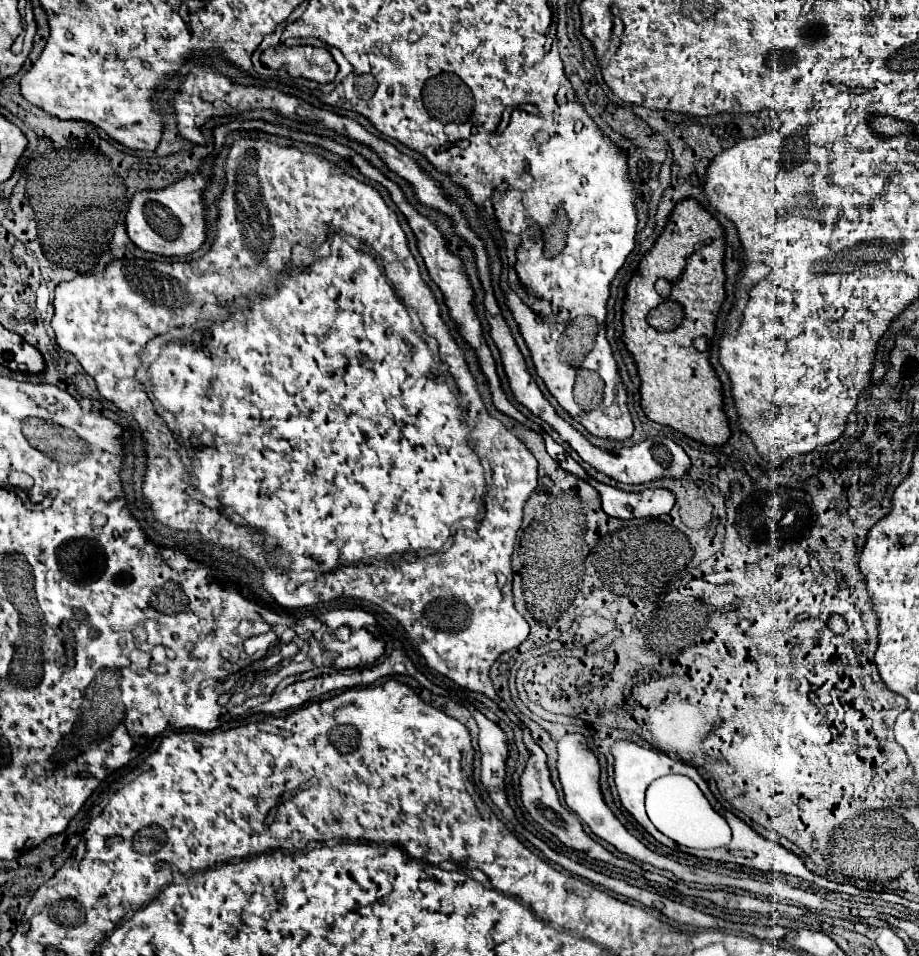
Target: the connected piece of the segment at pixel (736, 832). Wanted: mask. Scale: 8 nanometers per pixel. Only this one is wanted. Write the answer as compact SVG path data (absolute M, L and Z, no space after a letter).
M721 812L723 818L729 822L731 830L733 830L733 838L727 846L721 846L721 848L713 848L713 850L691 850L691 848L683 848L679 846L679 850L683 852L689 852L693 856L699 856L699 858L711 858L711 860L719 860L719 862L733 862L733 864L741 864L741 866L751 866L751 868L757 868L757 870L769 870L769 872L783 872L783 874L791 874L791 876L799 876L799 878L805 878L805 880L815 883L818 886L843 886L836 882L829 881L828 879L818 876L807 870L805 864L795 856L791 854L789 850L785 850L781 844L775 844L775 842L769 842L765 838L761 838L755 830L751 830L743 820L739 820L735 814L731 812Z

